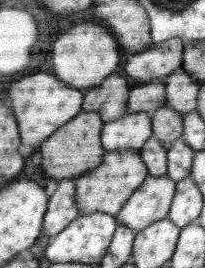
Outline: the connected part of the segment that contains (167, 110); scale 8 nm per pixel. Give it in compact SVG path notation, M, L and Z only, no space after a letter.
M165 104L158 108L153 116L153 136L169 150L171 145L182 136L185 128L185 116L179 110Z

